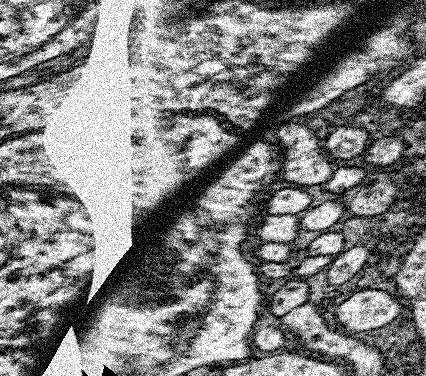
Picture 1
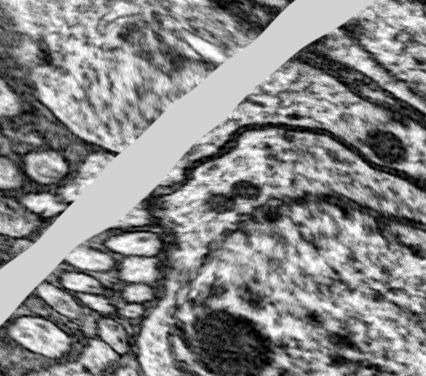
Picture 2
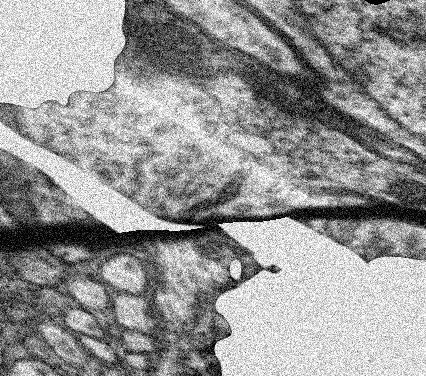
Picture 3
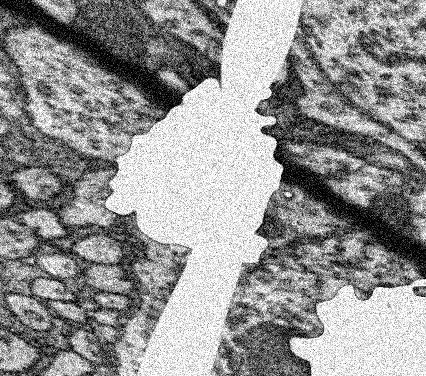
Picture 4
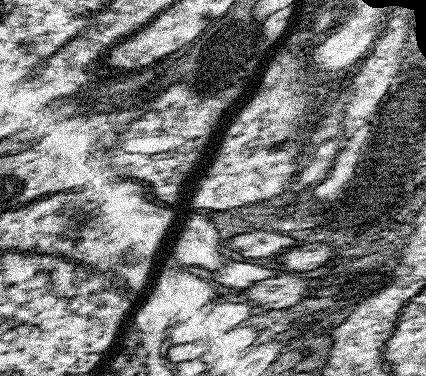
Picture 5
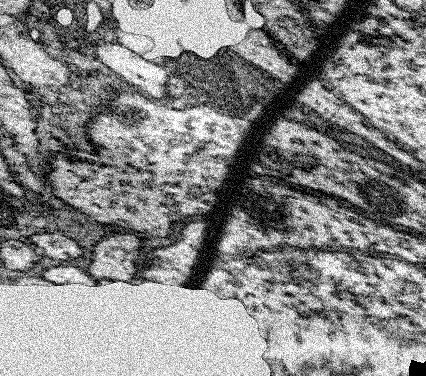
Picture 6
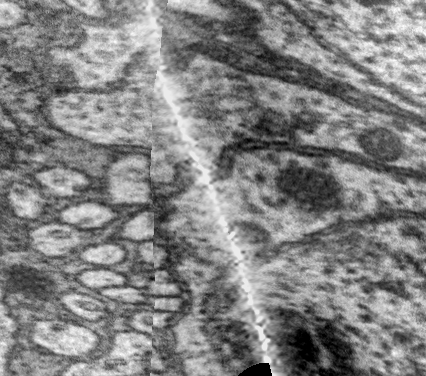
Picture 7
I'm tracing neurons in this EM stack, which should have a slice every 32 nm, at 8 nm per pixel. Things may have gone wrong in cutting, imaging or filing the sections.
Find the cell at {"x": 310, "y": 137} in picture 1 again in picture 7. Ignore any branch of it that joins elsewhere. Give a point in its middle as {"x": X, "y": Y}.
{"x": 128, "y": 180}

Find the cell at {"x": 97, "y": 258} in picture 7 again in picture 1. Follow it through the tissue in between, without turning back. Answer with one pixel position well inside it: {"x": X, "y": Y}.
{"x": 328, "y": 213}

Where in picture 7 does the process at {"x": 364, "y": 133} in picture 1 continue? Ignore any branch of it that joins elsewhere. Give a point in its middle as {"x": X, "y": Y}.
{"x": 63, "y": 183}

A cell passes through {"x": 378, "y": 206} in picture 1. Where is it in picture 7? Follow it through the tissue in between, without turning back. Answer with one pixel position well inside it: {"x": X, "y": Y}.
{"x": 56, "y": 240}

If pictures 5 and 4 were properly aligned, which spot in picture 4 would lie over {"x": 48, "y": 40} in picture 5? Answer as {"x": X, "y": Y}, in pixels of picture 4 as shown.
{"x": 332, "y": 67}

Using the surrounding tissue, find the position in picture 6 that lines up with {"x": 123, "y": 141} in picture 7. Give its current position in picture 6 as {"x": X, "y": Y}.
{"x": 122, "y": 223}

